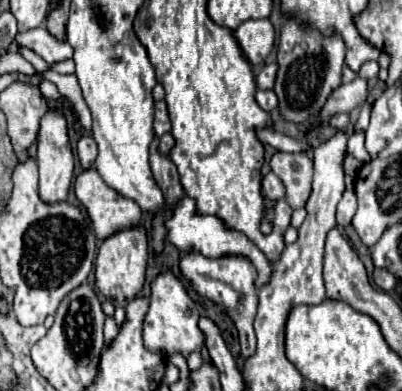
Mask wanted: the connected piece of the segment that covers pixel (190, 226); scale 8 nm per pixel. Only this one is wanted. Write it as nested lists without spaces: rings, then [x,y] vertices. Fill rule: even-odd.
[[[183,197],[179,207],[175,207],[173,217],[167,221],[167,239],[179,249],[179,251],[201,251],[205,257],[221,257],[221,255],[245,255],[253,261],[259,277],[257,277],[257,287],[263,287],[263,283],[267,283],[269,275],[271,275],[271,263],[269,259],[247,239],[243,237],[243,233],[233,231],[229,227],[225,227],[225,223],[219,217],[211,217],[211,215],[197,215],[195,211],[195,201],[189,197]]]

